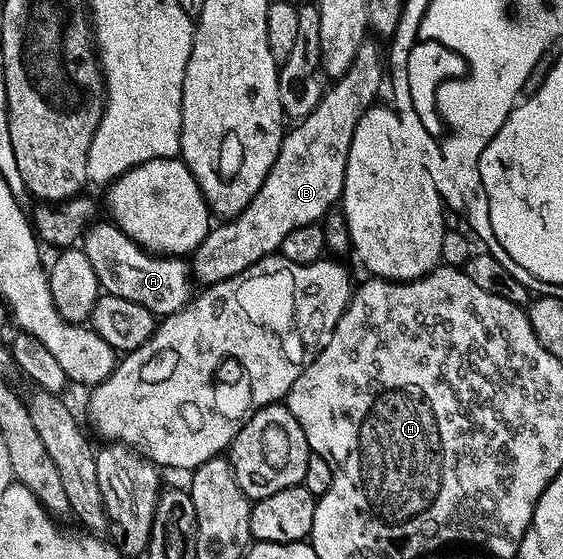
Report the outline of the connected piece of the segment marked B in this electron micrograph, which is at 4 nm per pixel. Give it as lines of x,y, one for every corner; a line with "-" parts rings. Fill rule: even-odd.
367,38
356,50
356,58
352,58
352,66
343,76
337,77
334,84
325,89
322,101
302,120
293,125
294,129
287,131
282,137
282,145
278,151
276,162
264,178
264,186
252,198
246,209
238,216
231,216
219,226
211,227
210,232
200,242
200,246
192,253
192,276
199,285
209,286
216,282
224,282
260,262
266,256
275,255
281,249
284,238
292,234
300,226
317,224
341,201
344,186
344,170
348,166
348,150
352,146
352,134
356,134
356,122
375,103
378,91
382,88
382,79
388,76
388,52
385,47
377,44
374,38

